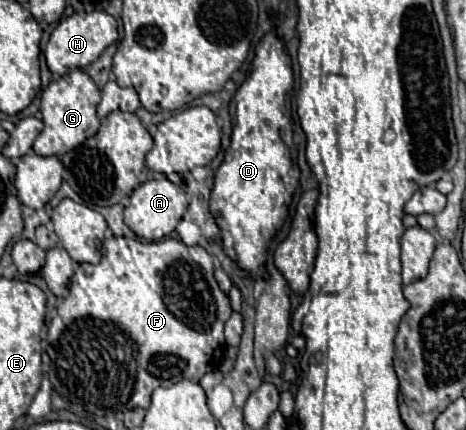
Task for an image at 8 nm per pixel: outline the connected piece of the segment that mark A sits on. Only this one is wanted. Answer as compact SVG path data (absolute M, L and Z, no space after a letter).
M149 180L133 190L129 196L129 204L125 206L125 224L143 240L155 242L163 236L171 234L177 228L177 222L187 210L187 196L181 188L177 188L171 180Z

